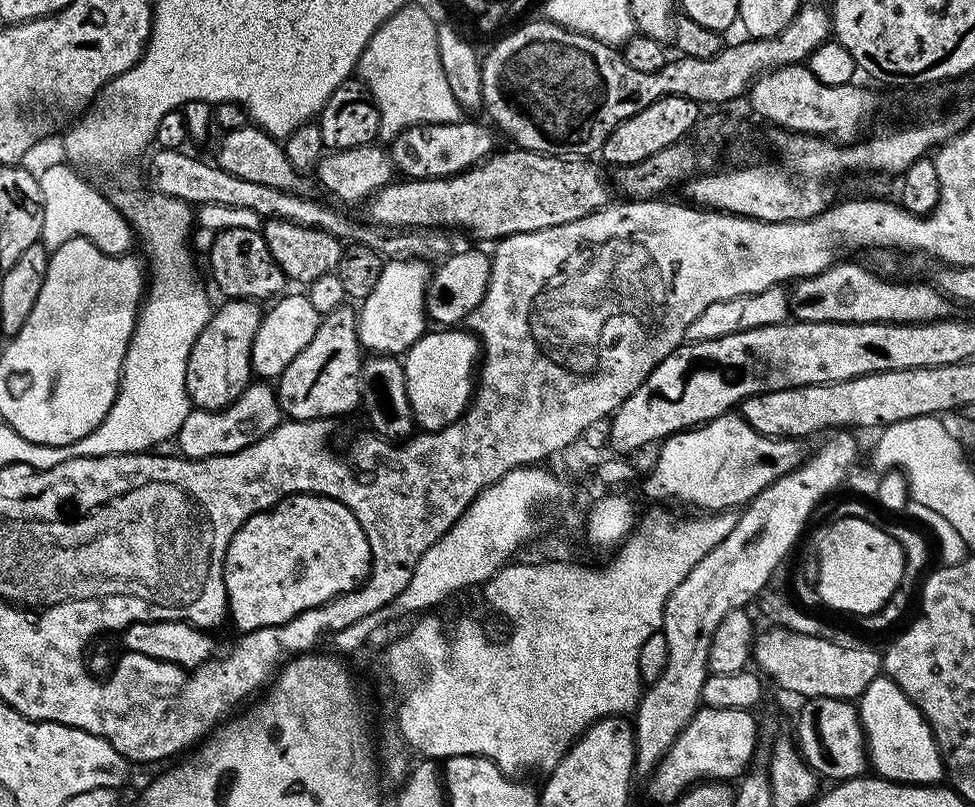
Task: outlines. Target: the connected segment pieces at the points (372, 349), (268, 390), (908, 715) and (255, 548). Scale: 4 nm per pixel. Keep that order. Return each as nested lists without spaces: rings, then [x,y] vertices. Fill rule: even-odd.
[[[392,258],[385,263],[374,290],[358,308],[361,349],[372,354],[400,358],[418,343],[426,331],[424,295],[428,289],[428,279],[432,276],[428,263],[424,258]]]
[[[252,382],[233,404],[222,410],[215,412],[193,407],[192,411],[186,414],[186,422],[182,422],[179,432],[176,433],[174,444],[180,447],[177,448],[179,455],[189,460],[205,460],[211,456],[234,454],[258,442],[281,423],[282,413],[275,387],[268,382]]]
[[[879,675],[866,686],[858,701],[860,724],[868,746],[870,768],[875,775],[895,784],[939,785],[945,779],[944,759],[936,745],[936,735],[914,702],[891,678]]]
[[[296,493],[284,496],[273,508],[252,515],[242,526],[231,536],[227,544],[226,558],[223,559],[223,582],[227,590],[228,613],[230,622],[239,629],[239,633],[253,632],[256,629],[283,627],[284,624],[294,617],[300,616],[306,609],[320,608],[329,601],[341,594],[353,591],[359,587],[368,576],[371,575],[372,558],[371,548],[367,534],[364,532],[360,522],[350,508],[346,505],[318,494]]]

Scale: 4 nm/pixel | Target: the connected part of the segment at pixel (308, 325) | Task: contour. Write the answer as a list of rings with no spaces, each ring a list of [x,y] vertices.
[[[307,294],[286,295],[273,299],[267,305],[269,308],[261,315],[258,332],[254,334],[253,345],[250,346],[250,362],[257,377],[279,378],[286,370],[286,366],[290,366],[290,362],[294,362],[294,358],[298,358],[298,354],[302,354],[302,350],[310,346],[314,334],[318,334],[322,314],[314,310]]]

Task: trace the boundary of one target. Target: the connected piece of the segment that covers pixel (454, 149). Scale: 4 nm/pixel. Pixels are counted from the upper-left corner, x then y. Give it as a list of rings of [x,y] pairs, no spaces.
[[[461,118],[452,124],[415,124],[413,128],[399,132],[390,141],[395,171],[414,180],[433,180],[465,172],[480,161],[487,160],[494,151],[493,129],[483,128],[480,124],[467,124],[466,121]]]

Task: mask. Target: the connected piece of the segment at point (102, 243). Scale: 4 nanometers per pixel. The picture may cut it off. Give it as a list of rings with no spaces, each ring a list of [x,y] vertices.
[[[52,164],[37,175],[39,189],[42,190],[43,234],[41,243],[49,252],[56,251],[76,237],[84,237],[98,250],[111,256],[125,255],[134,242],[134,234],[123,214],[113,201],[100,194],[94,187],[84,182],[71,165]]]

